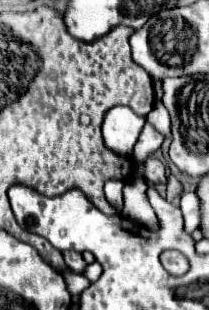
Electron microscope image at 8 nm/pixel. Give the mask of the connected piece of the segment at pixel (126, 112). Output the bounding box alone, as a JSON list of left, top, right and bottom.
[103,107,145,157]

